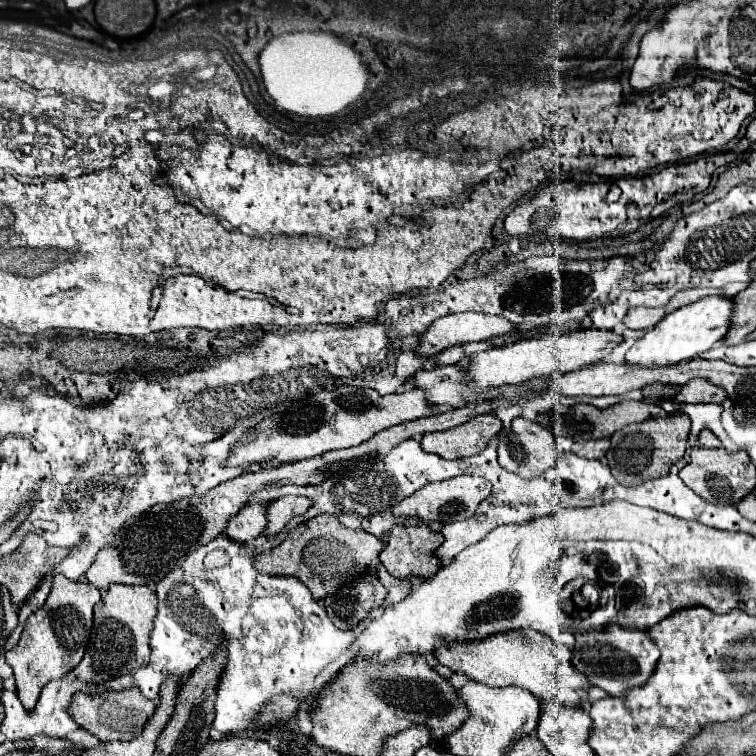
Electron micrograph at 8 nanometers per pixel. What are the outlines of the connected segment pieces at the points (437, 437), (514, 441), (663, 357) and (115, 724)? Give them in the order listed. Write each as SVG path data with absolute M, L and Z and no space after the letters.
M486 413L472 417L470 421L454 429L426 433L422 437L422 449L426 449L428 453L436 453L444 459L462 459L484 451L490 439L500 435L502 429L502 421L496 415Z
M518 417L512 421L510 437L506 441L502 441L498 447L498 461L504 469L512 471L514 475L518 475L522 479L534 479L538 475L542 475L546 469L550 469L560 459L560 453L562 451L556 443L554 435L548 429L544 429L538 423L532 423L528 419Z
M706 297L692 305L676 309L628 349L626 365L658 369L658 367L672 367L672 365L688 363L690 359L696 359L698 355L708 351L716 341L724 337L730 323L730 309L732 309L730 297Z
M134 687L124 691L106 691L100 695L86 695L78 691L70 707L70 713L78 721L78 725L84 725L84 729L96 735L102 743L138 737L144 725L148 723L148 719L154 715L154 711L156 711L156 705L150 699L146 699L140 693L140 689L134 689Z

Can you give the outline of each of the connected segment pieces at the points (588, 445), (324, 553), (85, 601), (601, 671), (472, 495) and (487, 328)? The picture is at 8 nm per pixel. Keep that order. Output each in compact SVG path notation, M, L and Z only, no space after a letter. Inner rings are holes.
M598 439L598 441L586 441L586 443L574 443L572 453L584 459L602 459L610 449L608 439Z
M318 515L306 525L298 525L288 537L274 549L264 551L256 557L256 569L264 575L292 575L300 579L310 593L322 601L324 597L340 591L346 583L358 581L370 571L378 573L382 567L380 553L386 543L362 529L342 527L334 515Z
M54 575L54 585L46 603L28 617L20 643L6 653L6 663L14 669L18 699L26 709L36 707L40 691L46 683L62 679L80 663L90 639L94 605L100 599L100 591L94 585Z
M614 625L602 631L576 633L572 663L582 673L586 673L586 677L590 677L592 685L604 689L612 697L622 697L630 689L646 685L646 681L654 675L658 659L660 659L660 651L654 645L654 641L650 641L646 631L622 629Z
M460 475L460 477L452 477L446 481L438 481L438 483L430 483L422 489L418 489L416 493L412 493L410 497L402 499L398 505L394 505L392 515L394 517L416 517L420 521L438 521L438 523L454 523L460 519L468 519L476 513L480 501L484 501L490 495L490 481L488 479L480 479L480 477L470 477L470 475Z
M454 313L436 319L422 337L416 353L434 357L452 345L464 345L472 341L484 341L516 331L516 325L506 317L486 313Z

